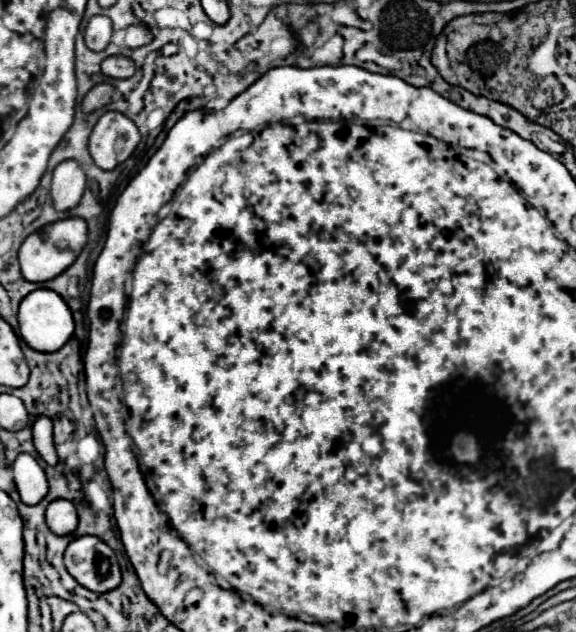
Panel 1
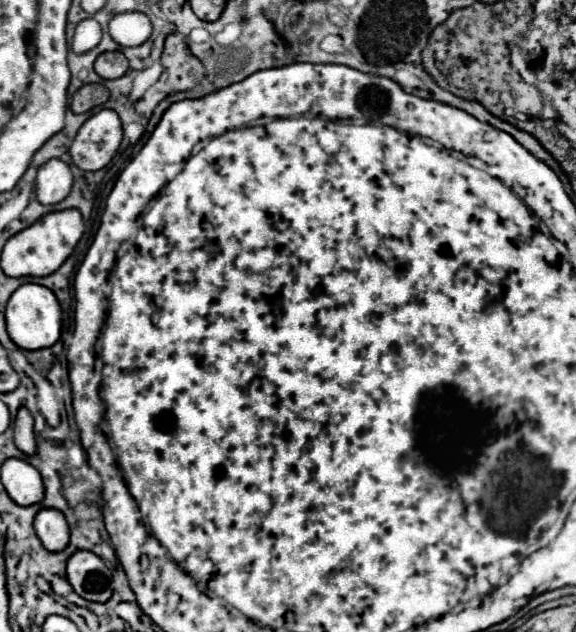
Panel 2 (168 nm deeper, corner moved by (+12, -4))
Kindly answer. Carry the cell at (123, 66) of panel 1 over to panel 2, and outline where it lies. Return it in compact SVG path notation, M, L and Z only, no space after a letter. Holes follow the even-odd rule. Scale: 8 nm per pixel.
M120 50L104 52L96 58L94 70L102 78L120 78L128 72L128 58Z

